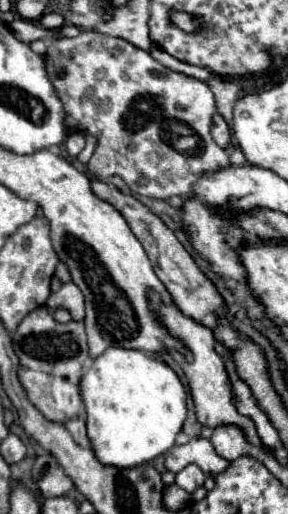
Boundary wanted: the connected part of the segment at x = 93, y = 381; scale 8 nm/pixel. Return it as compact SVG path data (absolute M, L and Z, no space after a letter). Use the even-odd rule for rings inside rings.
M110 347L100 357L96 357L92 367L80 379L80 395L86 405L86 425L92 449L104 465L136 467L166 453L174 445L174 439L186 419L186 389L180 377L168 363L148 357L144 351L136 349Z

